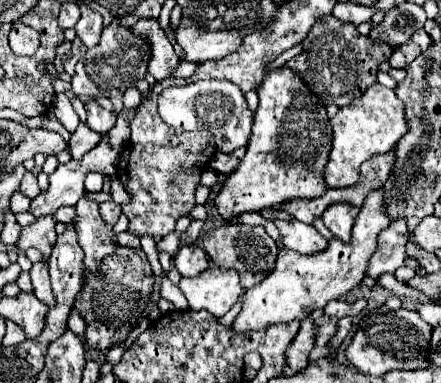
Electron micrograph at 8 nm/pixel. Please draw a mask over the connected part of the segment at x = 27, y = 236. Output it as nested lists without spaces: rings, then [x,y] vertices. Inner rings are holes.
[[[51,215],[47,217],[39,217],[35,219],[31,225],[21,229],[21,237],[17,241],[16,246],[25,251],[28,248],[35,247],[43,253],[43,259],[49,259],[51,247],[55,245],[55,219]]]

